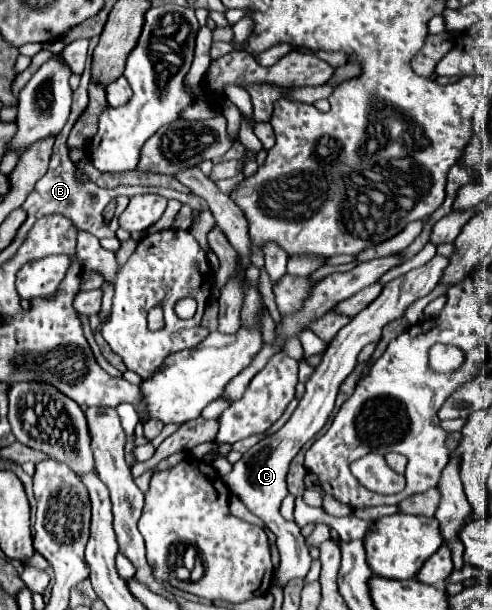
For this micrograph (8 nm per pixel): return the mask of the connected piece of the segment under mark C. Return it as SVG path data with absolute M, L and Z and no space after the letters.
M437 254L425 266L415 268L415 270L387 282L383 286L383 292L379 294L379 298L375 298L363 312L359 312L355 318L351 318L351 322L347 326L343 326L341 332L337 332L335 340L331 340L331 344L329 344L329 348L327 348L327 352L323 356L323 362L315 368L315 374L305 384L307 392L305 392L303 400L299 402L299 406L295 408L295 412L291 414L291 418L287 420L287 424L281 430L277 430L275 434L265 436L251 450L247 450L241 456L241 460L233 464L233 470L223 476L223 482L227 484L227 488L233 494L237 494L243 500L243 504L255 516L259 516L267 524L267 528L277 536L277 548L279 548L279 556L281 556L279 570L275 574L275 584L277 586L282 587L293 578L303 580L307 576L309 568L311 568L311 556L309 556L309 550L305 546L305 538L299 532L299 526L295 522L287 522L279 514L279 506L281 506L283 498L289 494L287 492L287 472L289 472L291 460L297 456L299 448L307 440L311 440L323 428L323 424L327 422L327 418L329 418L329 414L333 410L333 404L335 404L337 390L339 390L341 382L355 368L357 356L363 350L363 346L373 342L373 340L379 340L381 338L381 328L387 322L391 322L395 318L401 318L403 310L411 302L415 302L417 298L429 294L437 286L437 282L441 280L447 264L449 264L449 260Z

